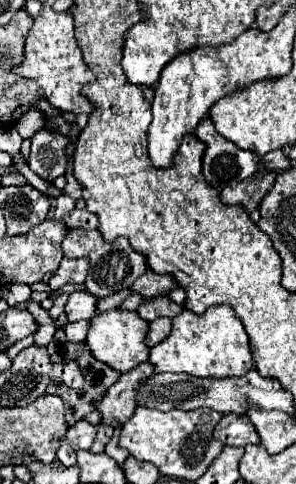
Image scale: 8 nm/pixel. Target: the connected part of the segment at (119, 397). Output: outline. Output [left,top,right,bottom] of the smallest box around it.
[98,362,156,426]

